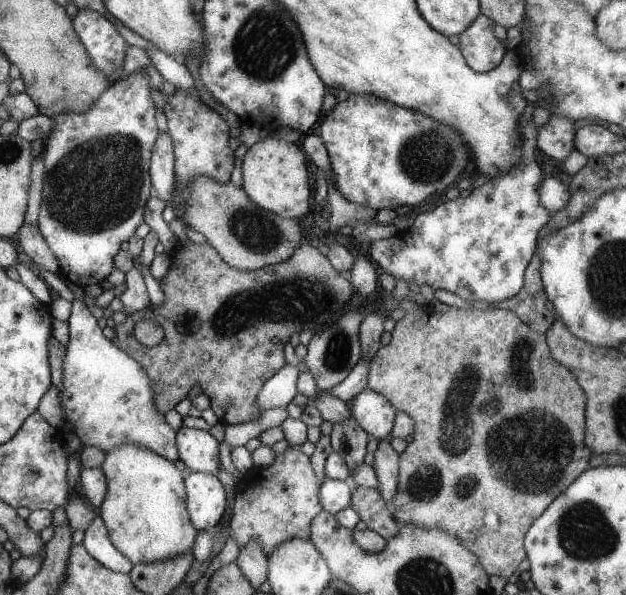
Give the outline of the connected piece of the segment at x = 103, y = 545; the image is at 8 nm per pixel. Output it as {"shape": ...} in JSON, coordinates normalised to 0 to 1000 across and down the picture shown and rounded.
{"shape":[[[157,864],[137,884],[131,916],[155,945],[182,963],[204,965],[212,951],[200,934],[181,921],[171,889]]]}

